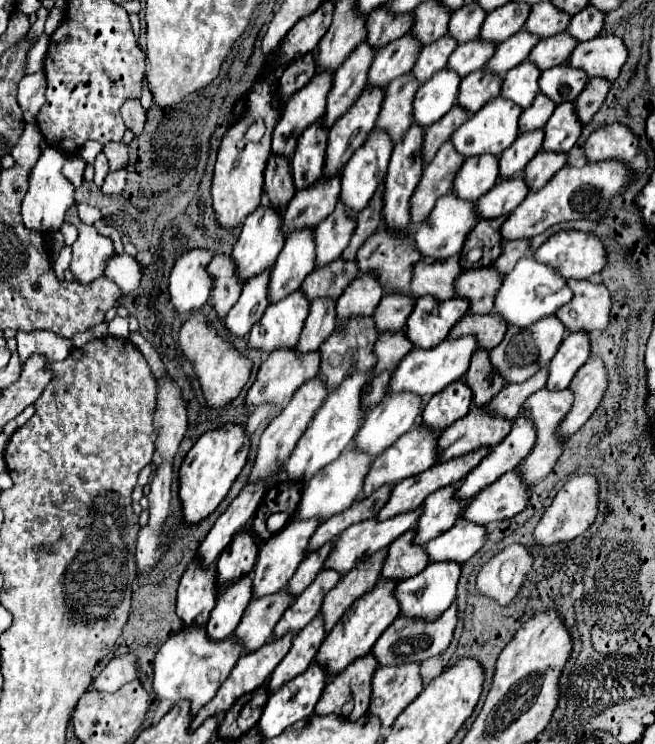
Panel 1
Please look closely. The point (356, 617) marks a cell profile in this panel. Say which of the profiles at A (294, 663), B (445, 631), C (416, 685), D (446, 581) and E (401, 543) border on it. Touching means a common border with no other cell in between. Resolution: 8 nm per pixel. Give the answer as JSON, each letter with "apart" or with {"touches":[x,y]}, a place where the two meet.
{"A":{"touches":[320,646]},"B":{"touches":[382,632]},"C":"apart","D":{"touches":[396,598]},"E":{"touches":[389,579]}}

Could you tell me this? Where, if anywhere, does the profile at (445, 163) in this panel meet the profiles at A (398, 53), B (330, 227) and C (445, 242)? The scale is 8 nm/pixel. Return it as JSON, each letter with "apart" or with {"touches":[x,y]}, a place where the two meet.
{"A":"apart","B":"apart","C":{"touches":[432,208]}}

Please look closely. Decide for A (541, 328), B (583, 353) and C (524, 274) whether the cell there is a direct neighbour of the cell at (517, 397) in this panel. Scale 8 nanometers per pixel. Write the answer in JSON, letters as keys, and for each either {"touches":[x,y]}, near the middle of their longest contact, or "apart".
{"A":{"touches":[527,378]},"B":{"touches":[547,377]},"C":"apart"}

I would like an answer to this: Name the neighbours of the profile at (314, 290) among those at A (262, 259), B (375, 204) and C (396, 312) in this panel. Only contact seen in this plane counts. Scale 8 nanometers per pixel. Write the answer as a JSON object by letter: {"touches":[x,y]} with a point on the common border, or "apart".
{"A":"apart","B":{"touches":[347,260]},"C":"apart"}

